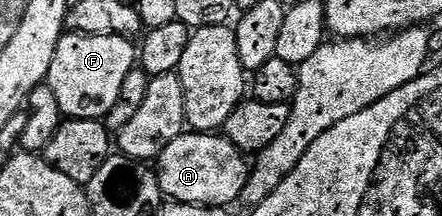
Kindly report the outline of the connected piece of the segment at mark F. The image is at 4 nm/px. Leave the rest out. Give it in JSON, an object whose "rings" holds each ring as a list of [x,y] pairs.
{"rings":[[[62,34],[47,76],[47,85],[55,93],[55,101],[59,101],[62,116],[104,120],[119,97],[123,77],[134,70],[139,59],[138,48],[129,43],[132,42],[123,35]]]}

